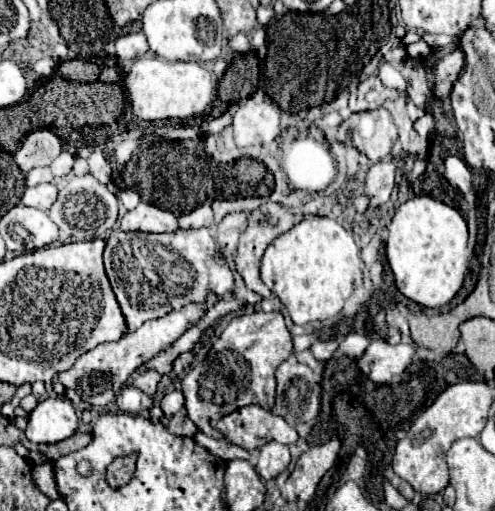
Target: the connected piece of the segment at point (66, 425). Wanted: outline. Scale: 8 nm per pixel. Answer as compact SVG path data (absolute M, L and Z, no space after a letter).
M48 397L36 405L28 417L26 437L30 443L58 443L78 429L78 415L64 397Z

